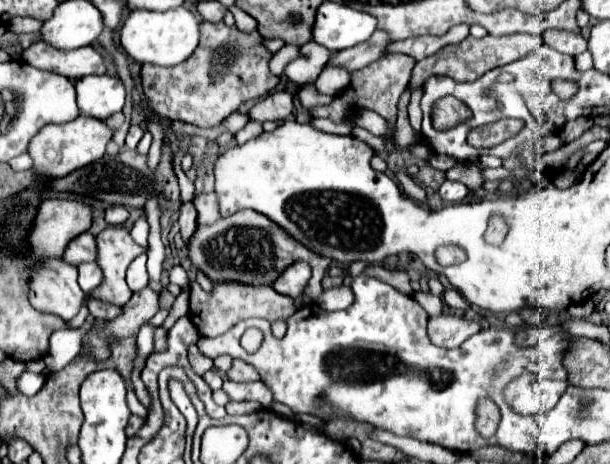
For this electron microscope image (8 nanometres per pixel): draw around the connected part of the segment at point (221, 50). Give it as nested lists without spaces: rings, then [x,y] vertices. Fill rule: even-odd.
[[[201,22],[199,30],[199,46],[185,62],[171,68],[143,64],[139,76],[147,106],[155,116],[211,128],[235,112],[239,104],[275,90],[281,78],[269,70],[273,54],[263,46],[263,36],[257,30],[241,32],[237,26],[225,26],[223,22]]]

